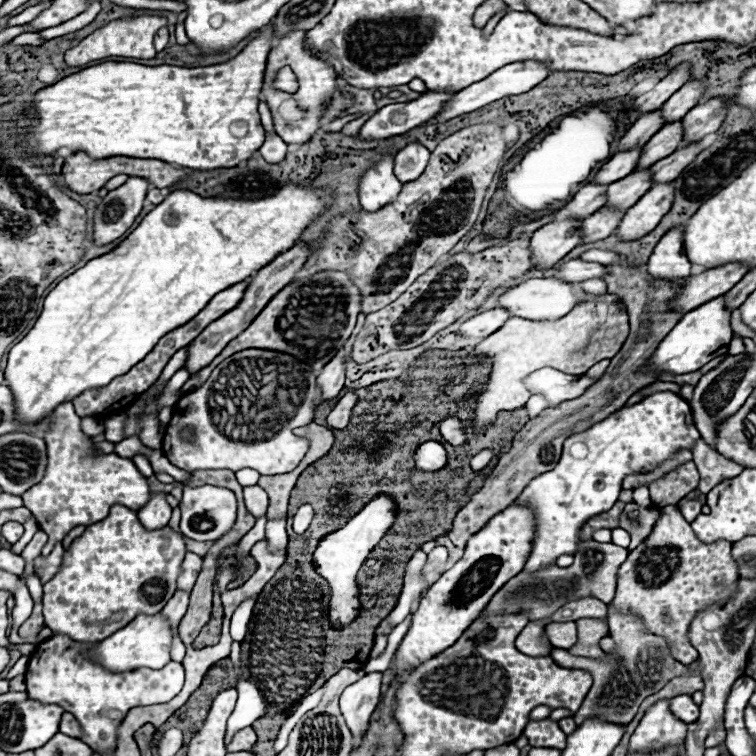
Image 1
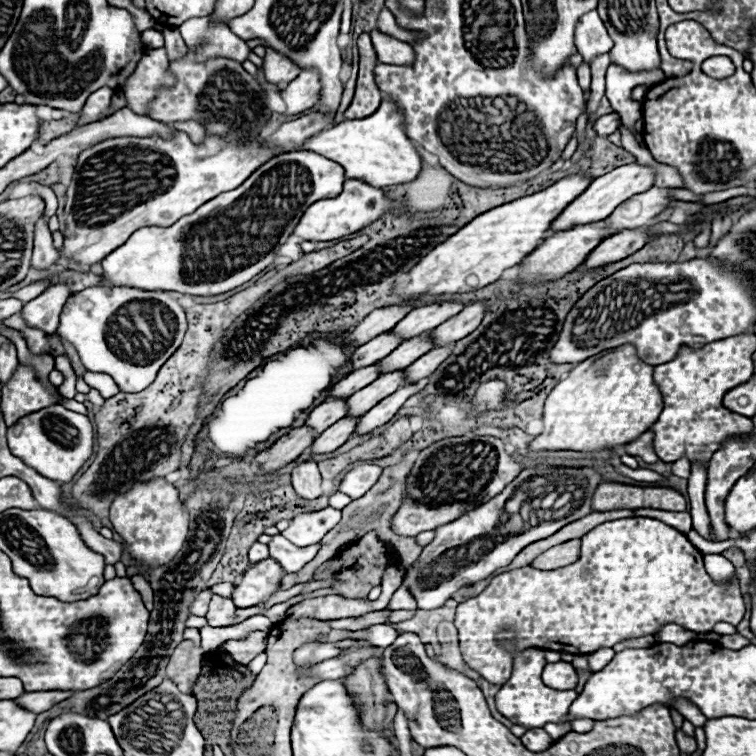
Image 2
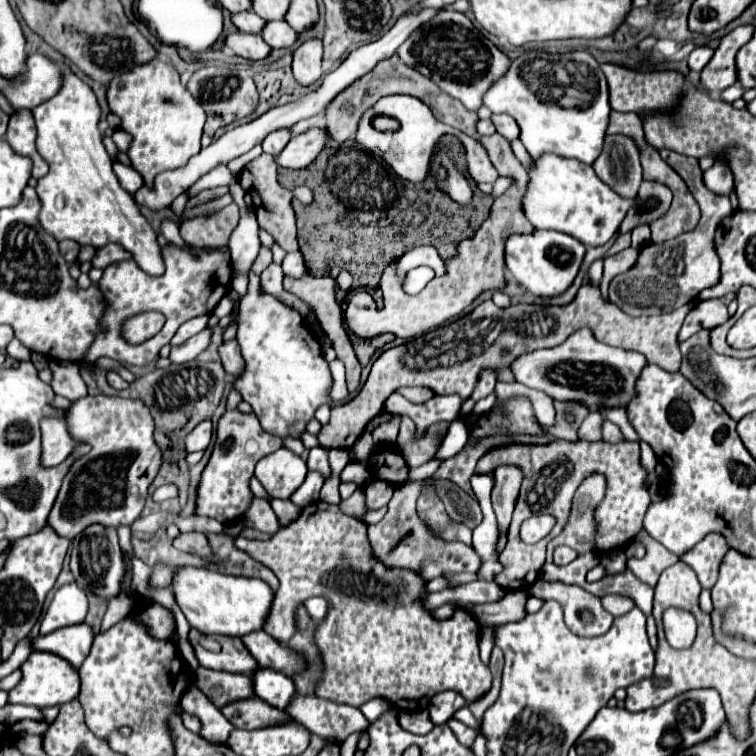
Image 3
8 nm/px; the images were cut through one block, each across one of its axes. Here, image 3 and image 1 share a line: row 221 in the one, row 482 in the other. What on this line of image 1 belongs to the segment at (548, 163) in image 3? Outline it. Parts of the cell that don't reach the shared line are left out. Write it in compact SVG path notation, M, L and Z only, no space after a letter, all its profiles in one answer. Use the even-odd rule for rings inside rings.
M656 392L642 402L610 414L586 432L572 434L564 442L558 466L530 480L514 504L524 504L536 518L532 552L524 564L526 572L554 564L570 566L572 552L580 544L580 528L602 512L608 512L622 490L622 480L630 474L646 474L670 460L680 450L692 450L700 438L694 430L690 406L674 392ZM570 554L570 556L564 556Z

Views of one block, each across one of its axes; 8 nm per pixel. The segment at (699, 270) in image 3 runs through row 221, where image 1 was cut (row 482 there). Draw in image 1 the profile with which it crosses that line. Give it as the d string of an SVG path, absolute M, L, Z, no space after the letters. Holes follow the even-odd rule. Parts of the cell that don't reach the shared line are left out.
M698 440L694 450L694 462L700 472L700 492L708 494L722 480L730 480L742 472L742 466L726 460L722 454L712 450L704 440Z

